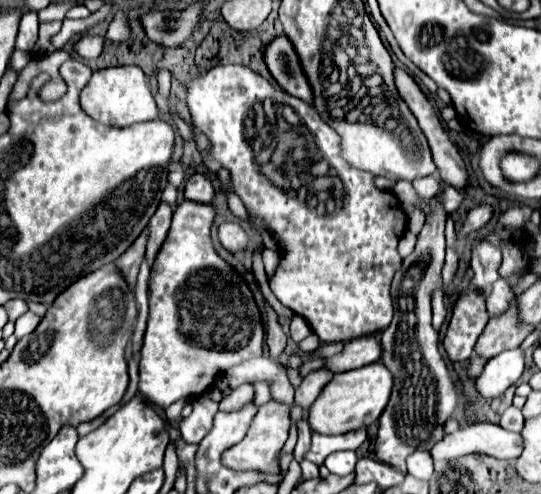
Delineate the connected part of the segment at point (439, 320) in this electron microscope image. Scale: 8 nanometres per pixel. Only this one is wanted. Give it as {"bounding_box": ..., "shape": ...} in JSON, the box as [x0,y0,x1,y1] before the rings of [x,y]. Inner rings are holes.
{"bounding_box":[431,288,447,330],"shape":[[[437,288],[437,290],[433,292],[431,304],[433,304],[433,326],[439,330],[441,324],[445,322],[445,314],[447,314],[445,304],[443,304],[443,298],[441,298],[441,288]]]}

